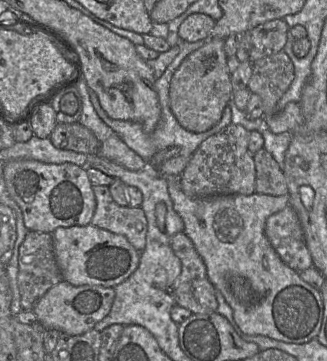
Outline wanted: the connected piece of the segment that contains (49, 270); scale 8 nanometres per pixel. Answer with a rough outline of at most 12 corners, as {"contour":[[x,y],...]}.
{"contour":[[29,231],[18,249],[22,310],[62,281],[52,235]]}

